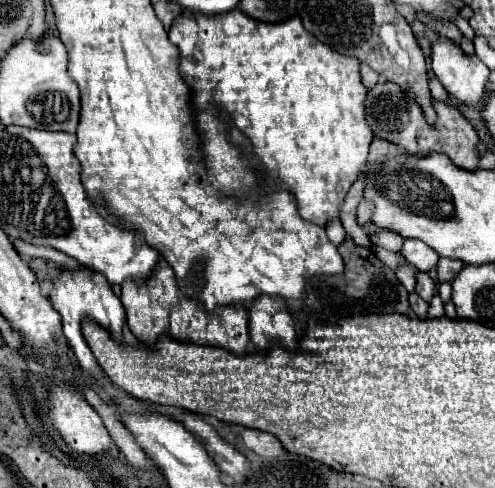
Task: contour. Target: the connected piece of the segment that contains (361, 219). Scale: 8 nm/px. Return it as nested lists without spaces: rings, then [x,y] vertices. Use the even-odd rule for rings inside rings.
[[[360,201],[360,207],[358,207],[358,223],[362,227],[368,227],[370,225],[370,213],[372,213],[372,205],[368,201]]]

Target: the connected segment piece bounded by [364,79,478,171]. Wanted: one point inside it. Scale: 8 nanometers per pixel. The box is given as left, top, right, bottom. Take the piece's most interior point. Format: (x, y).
(392, 114)

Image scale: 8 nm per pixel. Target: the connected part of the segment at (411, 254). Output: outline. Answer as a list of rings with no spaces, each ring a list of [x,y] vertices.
[[[406,239],[404,247],[402,247],[402,255],[408,263],[418,267],[420,271],[428,271],[428,269],[436,267],[436,263],[438,263],[438,255],[426,243],[422,243],[418,239]]]

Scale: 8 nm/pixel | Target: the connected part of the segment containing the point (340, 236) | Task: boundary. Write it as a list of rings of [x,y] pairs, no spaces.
[[[334,219],[332,223],[328,223],[326,233],[328,233],[328,237],[330,237],[330,241],[332,241],[334,245],[340,245],[340,243],[344,241],[344,237],[346,237],[346,231],[344,231],[340,219]]]

